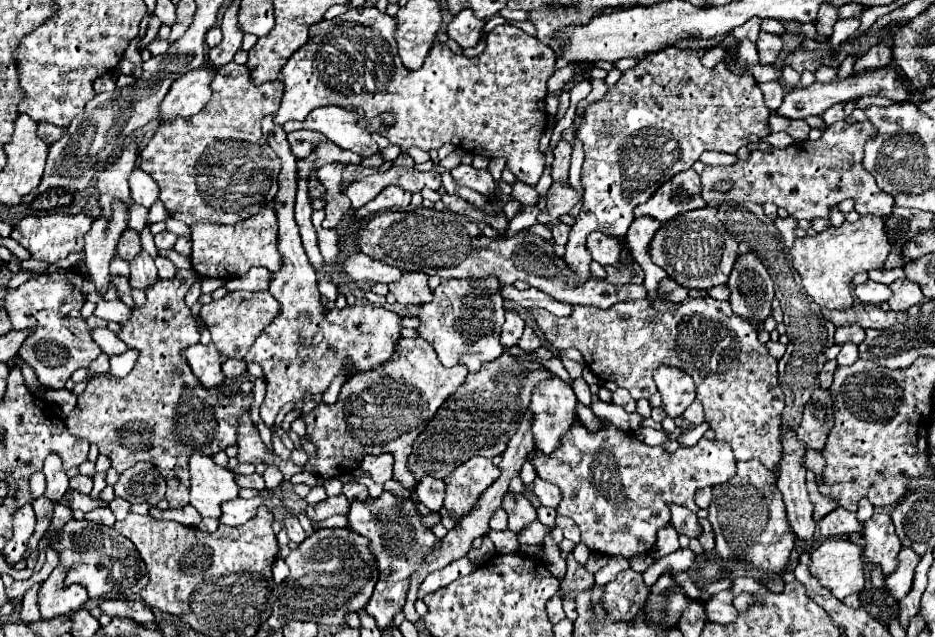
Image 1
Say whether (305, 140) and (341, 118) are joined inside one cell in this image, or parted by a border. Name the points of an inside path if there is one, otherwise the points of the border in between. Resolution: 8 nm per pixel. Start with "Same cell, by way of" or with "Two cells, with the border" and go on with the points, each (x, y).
Two cells, with the border (288, 134), (298, 130), (315, 130), (316, 132), (322, 133), (326, 138), (328, 138), (328, 142)

